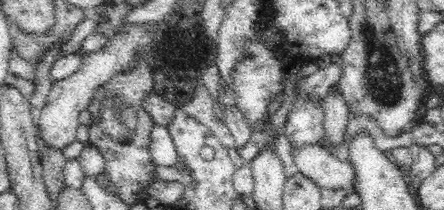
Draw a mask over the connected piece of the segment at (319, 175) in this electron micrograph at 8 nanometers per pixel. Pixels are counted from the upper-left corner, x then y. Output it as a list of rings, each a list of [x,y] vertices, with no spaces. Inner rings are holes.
[[[306,145],[306,147],[298,148],[291,151],[293,161],[296,167],[306,177],[309,177],[316,185],[324,189],[340,189],[348,190],[348,193],[355,191],[354,189],[354,166],[350,162],[345,162],[334,157],[326,148],[318,145]]]

